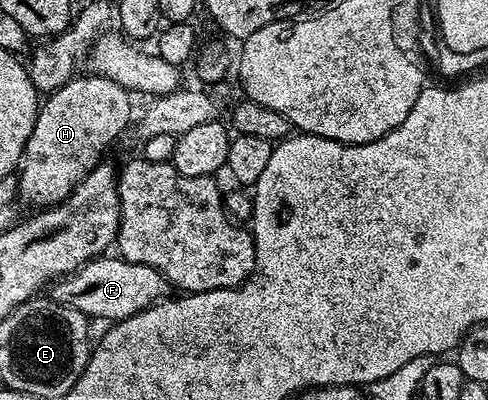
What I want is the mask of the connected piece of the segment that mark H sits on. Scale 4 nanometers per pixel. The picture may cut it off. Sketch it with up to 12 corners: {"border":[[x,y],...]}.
{"border":[[76,75],[43,98],[19,200],[65,201],[133,120],[129,91]]}

